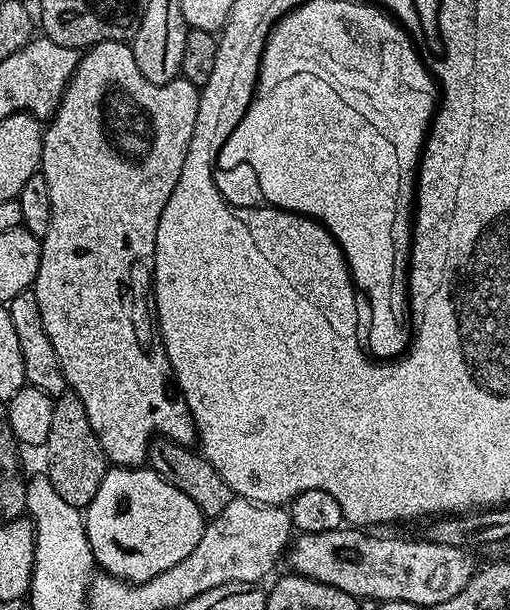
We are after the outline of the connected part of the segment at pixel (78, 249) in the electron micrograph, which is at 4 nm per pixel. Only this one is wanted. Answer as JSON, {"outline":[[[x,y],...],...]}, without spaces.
{"outline":[[[105,41],[99,45],[91,45],[81,54],[66,94],[62,96],[53,117],[49,118],[42,135],[40,171],[44,179],[48,179],[48,195],[52,199],[52,223],[40,238],[40,267],[36,271],[32,288],[36,303],[40,303],[40,319],[44,319],[44,331],[48,331],[48,339],[52,339],[52,348],[56,351],[56,359],[60,359],[67,386],[77,395],[80,403],[84,403],[84,411],[88,411],[88,423],[92,423],[92,431],[96,431],[96,439],[100,439],[100,447],[106,453],[107,462],[114,467],[141,466],[147,460],[150,443],[155,437],[165,437],[168,441],[187,447],[198,441],[194,417],[178,391],[166,349],[156,340],[156,317],[152,312],[152,274],[156,227],[160,227],[160,214],[164,212],[164,203],[168,203],[168,198],[172,196],[172,190],[180,179],[180,171],[184,168],[184,155],[188,155],[188,143],[192,143],[192,127],[196,127],[199,92],[199,86],[185,79],[170,81],[167,85],[148,83],[148,79],[140,75],[140,67],[136,67],[136,55],[127,42]]]}

